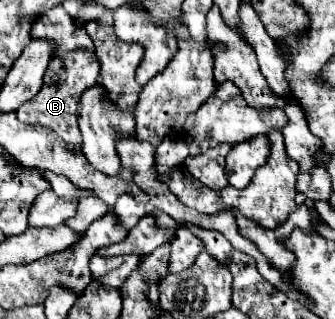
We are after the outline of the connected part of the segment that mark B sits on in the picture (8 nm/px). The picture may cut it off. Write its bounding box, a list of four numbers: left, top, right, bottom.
[17,55,99,143]

